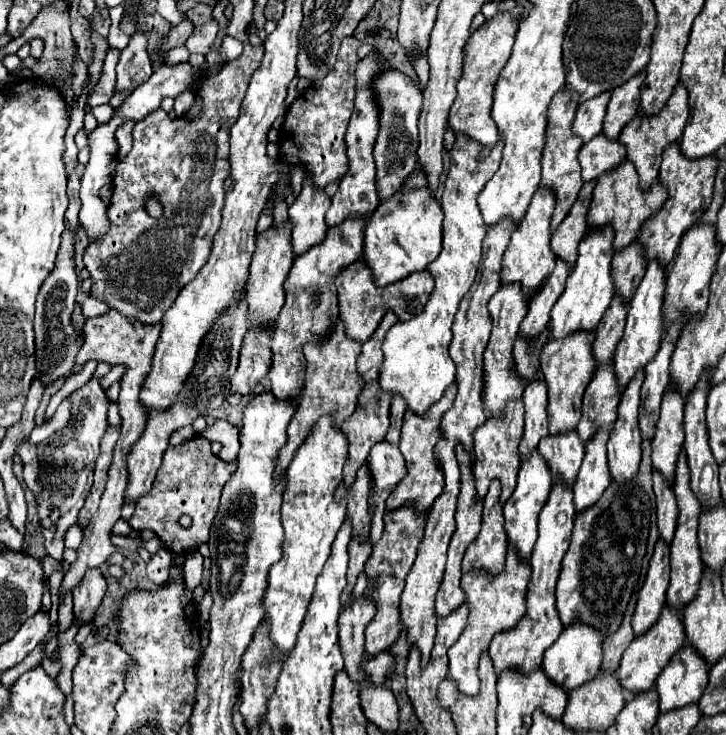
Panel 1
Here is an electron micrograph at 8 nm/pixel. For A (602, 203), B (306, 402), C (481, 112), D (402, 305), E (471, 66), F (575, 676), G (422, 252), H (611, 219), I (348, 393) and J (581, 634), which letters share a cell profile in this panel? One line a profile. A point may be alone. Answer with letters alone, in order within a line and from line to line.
A H
B I
C E
D
F J
G

